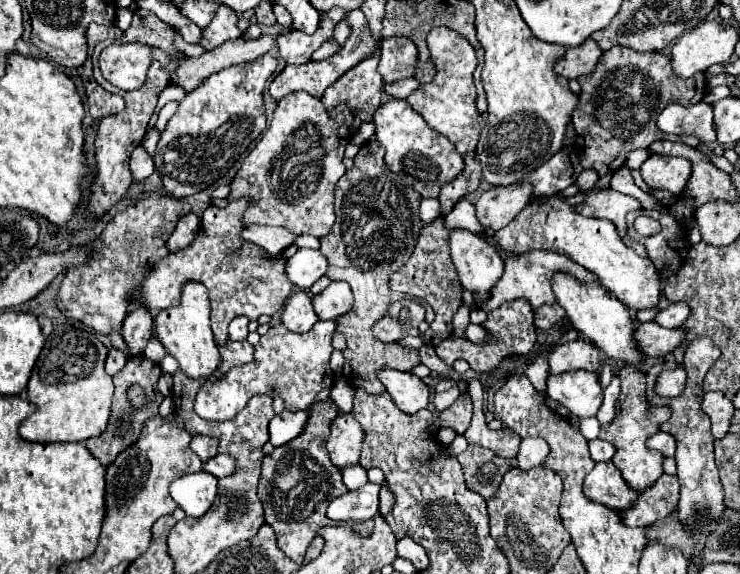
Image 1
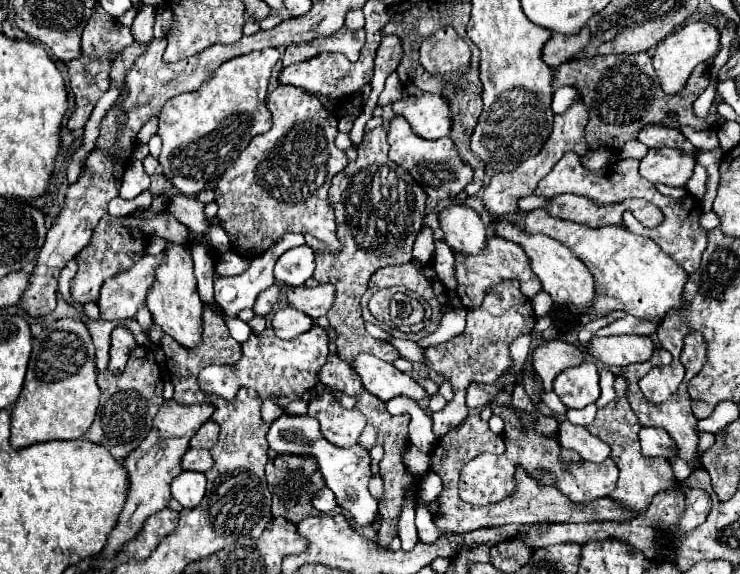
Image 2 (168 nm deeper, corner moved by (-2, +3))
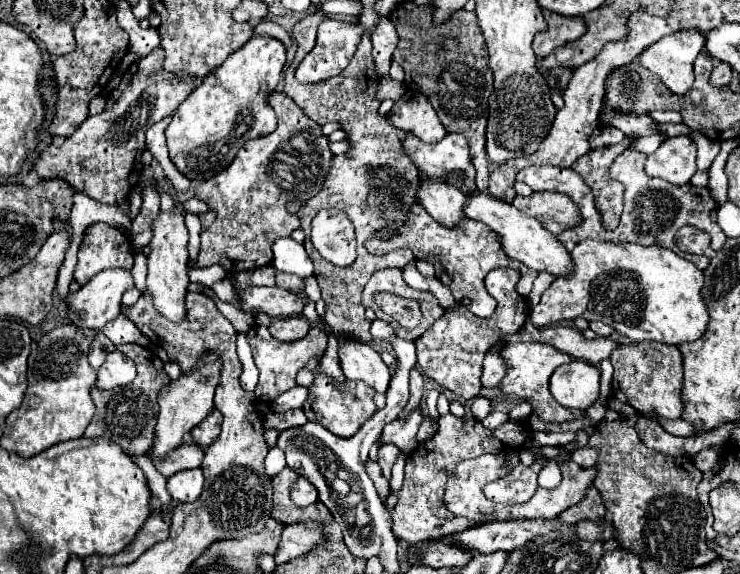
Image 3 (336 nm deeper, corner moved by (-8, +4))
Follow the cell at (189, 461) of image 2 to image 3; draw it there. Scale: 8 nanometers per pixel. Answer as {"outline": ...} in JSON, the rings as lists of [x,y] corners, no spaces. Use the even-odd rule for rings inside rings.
{"outline":[[[182,443],[178,445],[176,449],[172,449],[164,459],[160,461],[152,461],[156,471],[164,477],[170,477],[182,469],[194,469],[194,467],[200,467],[202,465],[202,457],[204,457],[204,451],[194,445],[194,443]]]}

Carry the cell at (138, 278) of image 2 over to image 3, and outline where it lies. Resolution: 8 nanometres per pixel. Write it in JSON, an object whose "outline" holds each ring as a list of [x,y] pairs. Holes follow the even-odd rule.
{"outline":[[[106,269],[68,295],[66,313],[70,317],[76,309],[84,311],[86,321],[80,319],[80,327],[100,329],[120,315],[120,299],[132,287],[134,281],[128,269]]]}

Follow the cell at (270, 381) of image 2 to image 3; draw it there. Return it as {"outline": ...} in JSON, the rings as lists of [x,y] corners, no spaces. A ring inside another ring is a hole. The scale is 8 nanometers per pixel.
{"outline":[[[254,325],[248,331],[248,343],[252,347],[254,363],[260,371],[260,381],[254,389],[254,395],[260,403],[270,403],[280,393],[284,393],[296,385],[296,373],[306,365],[306,361],[310,361],[310,357],[318,357],[318,353],[326,351],[326,333],[320,331],[318,327],[312,327],[304,339],[300,339],[296,343],[280,343],[274,337],[270,337],[270,331],[266,327]]]}

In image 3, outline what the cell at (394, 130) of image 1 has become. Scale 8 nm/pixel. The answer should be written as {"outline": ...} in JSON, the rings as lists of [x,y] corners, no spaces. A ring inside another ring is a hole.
{"outline":[[[410,133],[404,141],[404,151],[410,155],[410,159],[418,167],[420,175],[436,179],[436,181],[446,181],[448,185],[458,187],[464,195],[470,195],[470,193],[476,191],[476,183],[474,183],[476,171],[474,171],[472,161],[470,161],[468,141],[460,133],[446,133],[446,137],[436,145],[428,145],[428,143],[424,143],[422,139],[418,139]]]}

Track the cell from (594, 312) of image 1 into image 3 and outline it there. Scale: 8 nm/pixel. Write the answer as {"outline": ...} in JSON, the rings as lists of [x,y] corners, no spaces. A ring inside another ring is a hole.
{"outline":[[[476,193],[476,195],[466,199],[464,213],[466,213],[468,219],[482,221],[484,225],[490,227],[490,231],[496,233],[498,239],[500,239],[502,251],[510,259],[518,259],[518,261],[522,261],[524,265],[528,265],[530,269],[536,269],[536,271],[550,271],[556,277],[562,277],[562,275],[570,273],[572,261],[570,261],[570,253],[566,251],[566,247],[560,245],[560,241],[550,231],[542,229],[542,225],[534,217],[528,217],[526,213],[514,209],[514,205],[510,205],[506,201],[498,201],[490,193]]]}

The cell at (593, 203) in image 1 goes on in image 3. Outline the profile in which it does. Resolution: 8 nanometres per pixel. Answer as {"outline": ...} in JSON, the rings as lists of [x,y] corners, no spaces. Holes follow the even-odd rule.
{"outline":[[[532,193],[530,197],[516,195],[512,205],[522,213],[536,217],[550,233],[560,233],[578,223],[578,207],[562,193]]]}

